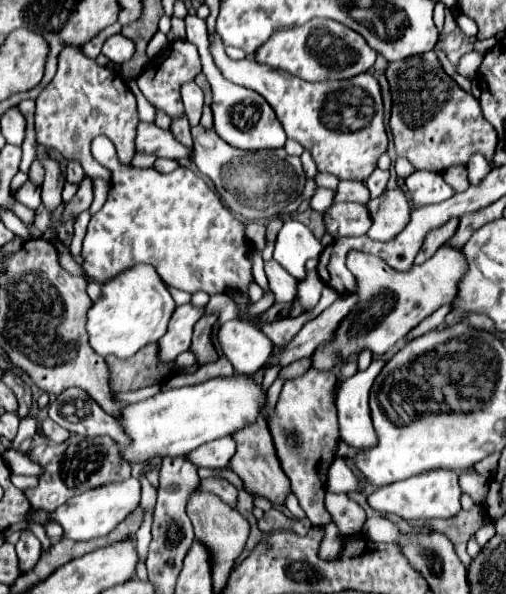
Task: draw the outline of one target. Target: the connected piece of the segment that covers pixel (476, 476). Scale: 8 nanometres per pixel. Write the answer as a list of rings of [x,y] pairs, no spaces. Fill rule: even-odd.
[[[465,471],[459,475],[459,485],[465,493],[473,497],[473,501],[483,501],[487,493],[487,483],[489,479],[477,471]]]

